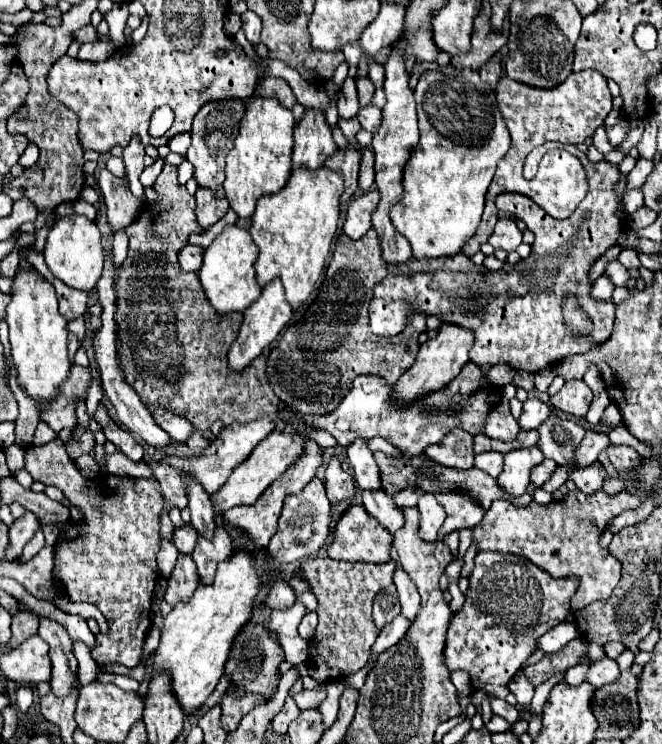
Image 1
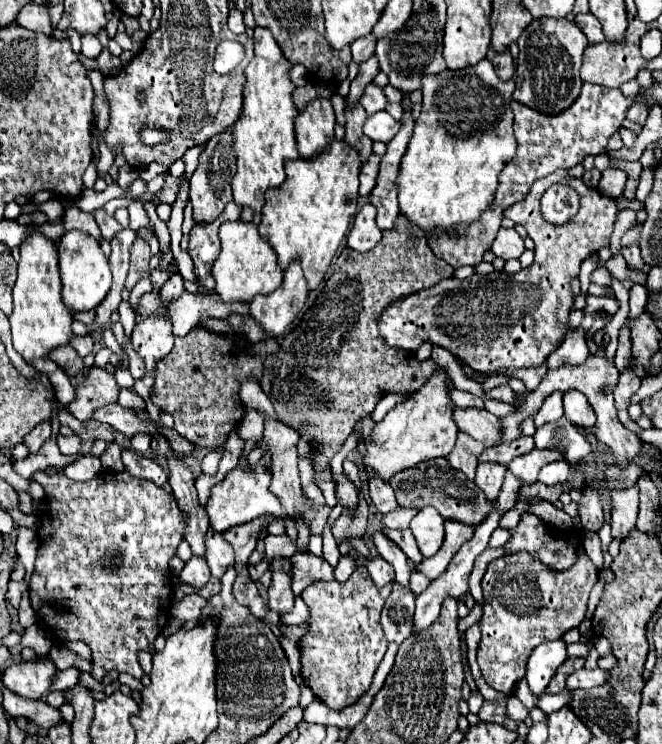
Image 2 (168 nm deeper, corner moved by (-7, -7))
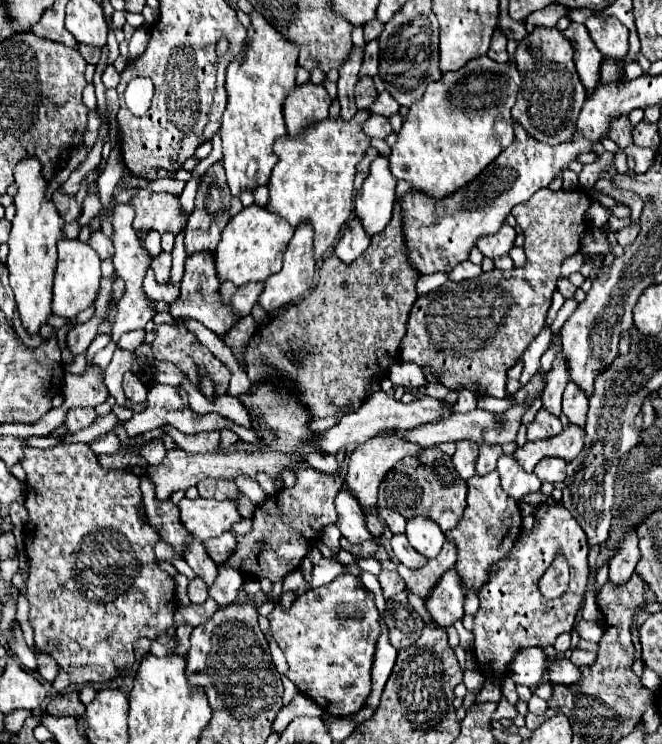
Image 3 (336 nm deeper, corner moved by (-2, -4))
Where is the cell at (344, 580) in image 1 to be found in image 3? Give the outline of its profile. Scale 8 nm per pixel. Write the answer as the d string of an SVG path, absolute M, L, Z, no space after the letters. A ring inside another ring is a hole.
M338 575L332 583L312 589L298 597L290 609L282 609L280 599L274 601L274 609L268 615L270 637L284 651L288 661L286 677L298 687L300 693L314 699L328 715L348 717L366 707L372 691L370 669L374 659L374 645L380 635L380 613L374 605L374 595L354 575Z

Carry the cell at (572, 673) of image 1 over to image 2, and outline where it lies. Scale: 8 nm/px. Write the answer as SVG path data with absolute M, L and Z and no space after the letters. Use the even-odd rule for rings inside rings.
M563 690L559 694L543 694L539 698L539 708L545 712L545 714L551 714L553 710L559 710L561 706L565 706L569 700L573 698L573 692L571 690Z

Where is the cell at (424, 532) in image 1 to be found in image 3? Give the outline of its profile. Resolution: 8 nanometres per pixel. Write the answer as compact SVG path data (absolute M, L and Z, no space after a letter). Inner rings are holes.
M416 517L416 519L410 519L408 525L406 525L406 537L410 541L410 545L422 553L424 557L432 559L434 555L440 553L446 537L444 533L440 531L440 527L430 521L430 519L424 519L424 517Z

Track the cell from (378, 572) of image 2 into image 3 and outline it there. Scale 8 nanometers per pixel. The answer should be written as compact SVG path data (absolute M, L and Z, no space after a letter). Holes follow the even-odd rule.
M382 571L378 575L380 583L382 583L382 591L384 591L384 597L390 599L394 595L398 595L400 591L406 591L406 585L402 581L402 577L396 573L396 571Z

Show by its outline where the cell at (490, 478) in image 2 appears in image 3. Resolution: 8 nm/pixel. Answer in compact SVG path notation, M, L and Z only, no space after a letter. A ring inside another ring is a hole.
M492 471L484 477L474 475L472 479L468 479L468 507L458 525L446 533L446 539L454 543L458 551L456 573L460 577L464 595L482 589L482 585L490 575L492 565L496 565L510 553L520 533L522 533L522 515L518 501L504 493L498 479L498 471Z

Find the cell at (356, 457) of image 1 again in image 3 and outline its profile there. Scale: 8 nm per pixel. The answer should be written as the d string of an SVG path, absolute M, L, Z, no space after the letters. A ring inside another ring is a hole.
M380 509L378 515L380 515L382 523L388 527L388 531L390 531L392 535L396 535L396 533L404 533L404 531L406 531L406 529L404 529L404 527L406 527L406 519L404 519L402 515L398 515L396 511Z

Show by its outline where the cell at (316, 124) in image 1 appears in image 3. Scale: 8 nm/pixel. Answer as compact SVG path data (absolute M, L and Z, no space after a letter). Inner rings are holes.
M304 83L296 85L294 91L284 99L284 119L288 135L298 135L308 123L316 123L328 117L332 99L322 85Z

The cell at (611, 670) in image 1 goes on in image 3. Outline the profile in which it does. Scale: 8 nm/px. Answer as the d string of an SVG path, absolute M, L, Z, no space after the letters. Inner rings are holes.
M556 657L554 661L550 661L548 675L550 675L552 683L564 683L564 685L576 683L580 679L578 667L574 663L570 663L570 659L566 659L566 657Z

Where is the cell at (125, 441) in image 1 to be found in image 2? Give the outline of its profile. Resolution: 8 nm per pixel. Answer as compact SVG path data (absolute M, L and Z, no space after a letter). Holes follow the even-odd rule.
M123 448L121 450L121 460L125 464L125 470L129 474L133 474L135 478L145 478L145 480L153 480L157 486L165 488L167 492L171 492L171 486L167 482L167 472L151 458L145 456L137 456L133 450Z

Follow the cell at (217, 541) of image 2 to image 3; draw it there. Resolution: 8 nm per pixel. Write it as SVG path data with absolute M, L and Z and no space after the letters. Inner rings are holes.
M220 565L218 577L216 577L214 585L208 589L208 595L212 599L216 599L216 603L220 607L228 607L230 603L236 603L238 589L242 583L244 583L244 579L236 569L232 569L228 565Z

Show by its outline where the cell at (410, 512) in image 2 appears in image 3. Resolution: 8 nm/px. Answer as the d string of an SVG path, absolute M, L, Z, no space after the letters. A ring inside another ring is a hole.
M366 513L366 529L370 531L372 537L380 537L382 531L384 531L384 525L382 525L382 521L376 515Z

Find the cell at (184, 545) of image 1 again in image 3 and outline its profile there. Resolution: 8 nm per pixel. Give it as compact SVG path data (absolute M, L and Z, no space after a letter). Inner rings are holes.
M196 577L194 581L190 581L190 585L188 585L188 597L190 597L190 601L192 603L204 603L206 599L208 599L208 585L200 579L200 577Z

